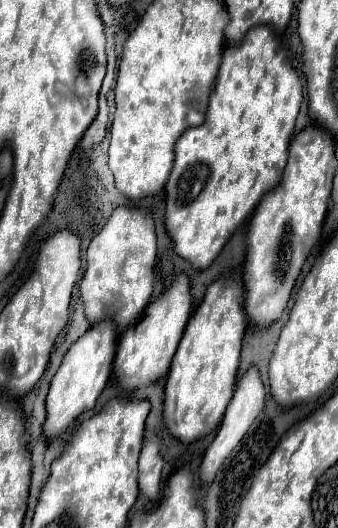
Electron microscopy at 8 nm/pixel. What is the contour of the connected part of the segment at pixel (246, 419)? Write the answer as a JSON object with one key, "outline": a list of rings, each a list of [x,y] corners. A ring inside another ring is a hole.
{"outline":[[[250,367],[248,373],[238,381],[238,389],[236,389],[236,393],[234,393],[234,397],[232,397],[232,401],[230,401],[230,405],[226,409],[226,417],[222,419],[222,425],[220,425],[214,441],[208,445],[208,449],[204,453],[204,459],[200,463],[200,479],[202,479],[202,483],[212,483],[214,481],[214,477],[216,477],[218,469],[222,467],[222,463],[226,461],[226,457],[242,441],[242,437],[246,435],[248,427],[254,423],[254,419],[262,411],[262,407],[264,407],[264,395],[266,393],[264,393],[264,385],[262,385],[262,379],[258,375],[258,369]]]}

